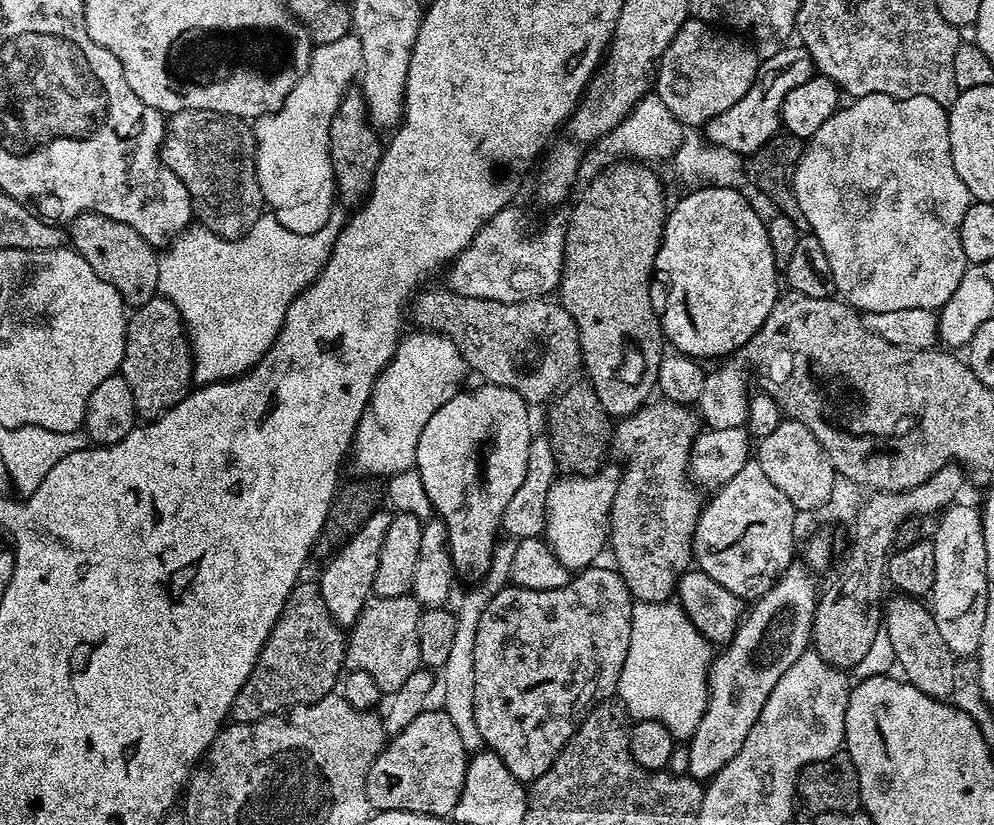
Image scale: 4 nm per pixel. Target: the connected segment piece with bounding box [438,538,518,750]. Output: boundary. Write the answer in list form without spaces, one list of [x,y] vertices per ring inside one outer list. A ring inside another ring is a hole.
[[[511,538],[497,539],[486,574],[481,576],[478,583],[461,598],[460,608],[455,609],[454,643],[443,668],[438,672],[439,683],[441,685],[444,683],[442,711],[450,718],[450,722],[454,722],[454,727],[462,737],[462,746],[469,750],[480,750],[485,747],[482,734],[478,734],[478,722],[474,719],[474,638],[478,634],[478,622],[482,618],[482,610],[486,610],[490,598],[494,598],[494,594],[498,594],[503,588],[509,587],[511,566],[517,551],[517,541]]]

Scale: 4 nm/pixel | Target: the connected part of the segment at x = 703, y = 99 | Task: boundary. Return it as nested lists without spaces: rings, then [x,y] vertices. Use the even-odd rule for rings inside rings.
[[[690,18],[674,34],[670,46],[662,54],[654,77],[654,92],[666,106],[670,116],[681,125],[703,126],[722,110],[730,110],[756,81],[761,57],[747,39],[728,30]]]

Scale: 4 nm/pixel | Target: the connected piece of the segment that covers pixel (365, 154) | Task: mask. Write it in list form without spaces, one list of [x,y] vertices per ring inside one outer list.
[[[359,90],[345,92],[338,110],[334,110],[334,118],[330,122],[330,158],[332,159],[332,175],[336,182],[338,200],[348,207],[348,210],[359,209],[360,205],[368,198],[374,182],[374,174],[378,170],[380,153],[382,151],[382,140],[378,137],[377,129],[371,120],[368,119],[368,107],[364,101],[364,94]]]

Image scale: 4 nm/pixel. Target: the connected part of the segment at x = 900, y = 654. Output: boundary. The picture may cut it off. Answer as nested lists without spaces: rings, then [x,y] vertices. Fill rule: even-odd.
[[[903,594],[893,595],[893,600],[889,599],[882,608],[882,632],[888,636],[893,647],[895,663],[901,668],[903,679],[909,684],[913,684],[922,694],[926,694],[935,700],[947,701],[948,695],[956,688],[956,664],[958,658],[946,646],[946,641],[942,638],[942,633],[938,631],[938,625],[934,623],[932,609],[927,603],[921,602],[917,597],[905,596]]]

